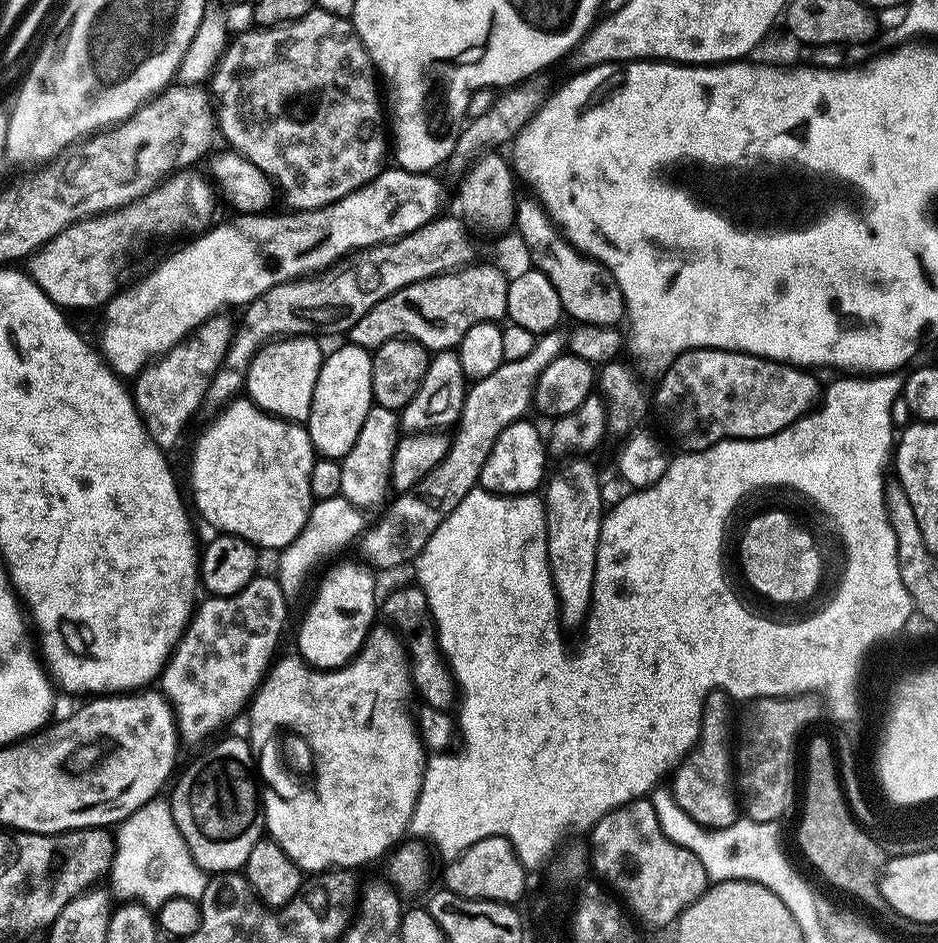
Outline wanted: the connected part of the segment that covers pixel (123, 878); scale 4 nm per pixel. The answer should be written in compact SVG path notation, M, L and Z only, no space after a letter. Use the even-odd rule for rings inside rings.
M154 799L134 814L121 820L114 832L114 843L116 854L112 858L110 869L110 877L112 876L110 891L113 897L124 902L138 901L153 910L158 910L163 904L170 902L170 898L190 898L197 902L202 898L210 879L209 873L203 872L194 862L186 846L186 838L182 838L174 822L172 805L167 799Z

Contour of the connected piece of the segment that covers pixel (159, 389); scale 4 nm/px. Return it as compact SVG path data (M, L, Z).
M213 318L201 327L197 328L193 335L190 335L176 344L172 349L155 361L154 366L149 366L135 377L134 399L136 408L140 411L142 422L150 434L154 443L162 449L171 450L180 440L180 435L184 432L184 427L188 424L188 419L200 408L200 403L205 403L208 387L214 378L214 374L221 368L224 362L224 356L228 353L229 346L232 345L234 335L233 325L228 325L226 321Z

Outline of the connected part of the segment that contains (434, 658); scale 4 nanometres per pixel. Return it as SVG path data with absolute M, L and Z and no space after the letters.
M411 586L412 588L396 588L388 597L383 597L382 600L382 616L384 616L389 625L394 629L397 636L400 637L404 651L408 657L410 665L410 675L412 677L412 686L415 695L420 695L419 698L423 703L434 706L435 708L442 708L445 710L453 707L456 696L456 687L454 677L445 661L442 659L442 653L439 644L436 642L436 626L432 623L432 615L428 609L428 599L426 594L418 586Z

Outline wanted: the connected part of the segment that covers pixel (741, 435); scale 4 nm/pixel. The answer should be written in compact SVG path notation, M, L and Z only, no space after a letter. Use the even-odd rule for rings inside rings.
M692 348L667 365L663 372L656 392L654 388L654 408L660 411L665 426L686 452L701 452L723 440L757 440L778 434L812 411L822 392L811 371L794 364L779 364L764 356L727 352L721 348Z

